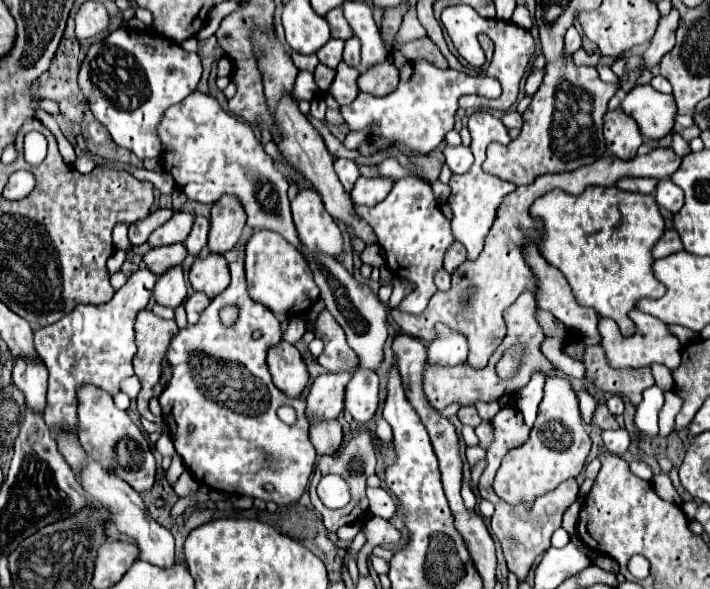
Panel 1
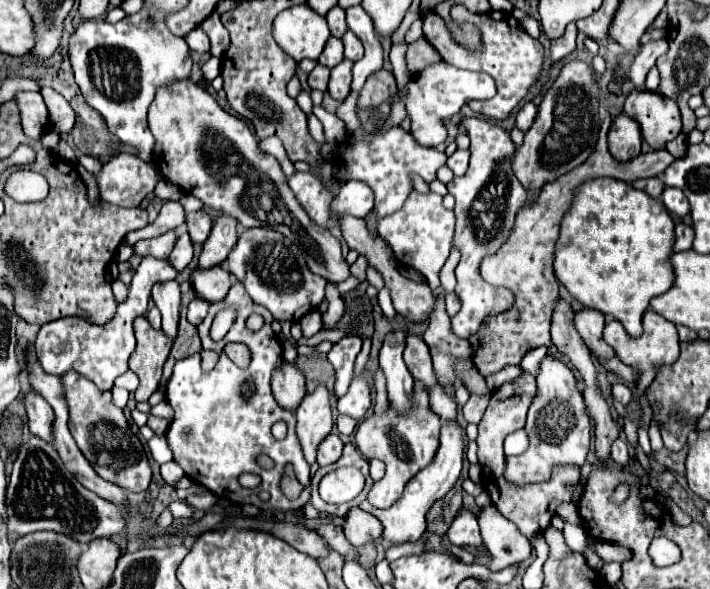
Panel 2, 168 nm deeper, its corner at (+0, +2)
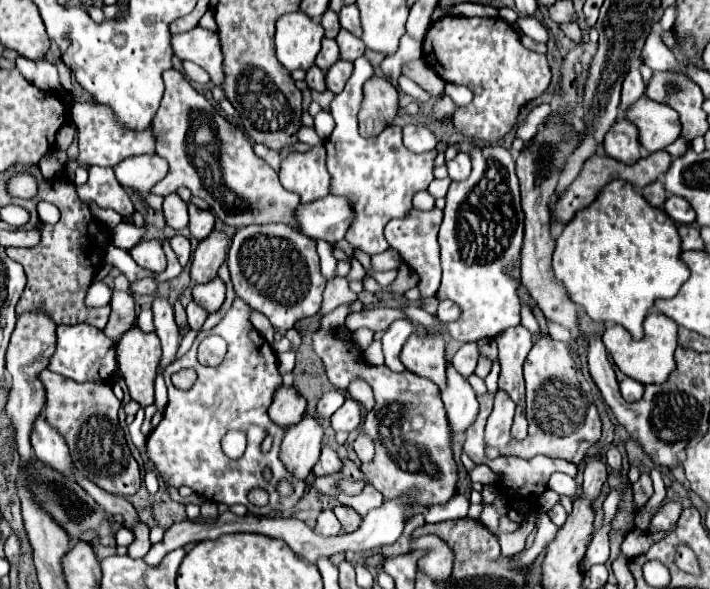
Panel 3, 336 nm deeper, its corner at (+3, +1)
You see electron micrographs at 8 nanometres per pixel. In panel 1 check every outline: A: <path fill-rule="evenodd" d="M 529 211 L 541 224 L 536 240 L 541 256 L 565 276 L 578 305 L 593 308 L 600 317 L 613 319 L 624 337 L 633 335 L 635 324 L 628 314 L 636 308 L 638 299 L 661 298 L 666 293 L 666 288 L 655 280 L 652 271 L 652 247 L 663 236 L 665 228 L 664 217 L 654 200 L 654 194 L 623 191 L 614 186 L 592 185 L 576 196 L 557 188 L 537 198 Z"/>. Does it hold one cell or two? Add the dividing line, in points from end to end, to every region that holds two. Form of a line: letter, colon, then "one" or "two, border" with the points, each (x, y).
A: one

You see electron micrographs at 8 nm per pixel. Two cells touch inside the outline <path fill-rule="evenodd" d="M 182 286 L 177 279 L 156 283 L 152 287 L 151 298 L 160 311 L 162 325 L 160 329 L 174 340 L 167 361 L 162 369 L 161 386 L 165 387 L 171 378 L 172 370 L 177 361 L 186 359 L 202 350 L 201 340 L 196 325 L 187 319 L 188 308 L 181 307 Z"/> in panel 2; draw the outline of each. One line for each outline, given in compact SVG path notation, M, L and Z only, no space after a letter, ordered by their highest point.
M177 279L156 283L152 287L150 296L162 317L162 325L159 326L160 329L173 340L177 338L178 323L180 320L180 303L183 291L179 289L179 286L181 287L182 283Z
M180 308L180 320L178 323L178 334L175 338L171 351L169 352L167 361L162 369L161 386L165 387L171 378L172 370L177 361L186 359L202 350L201 340L196 325L192 325L187 319L188 308Z

